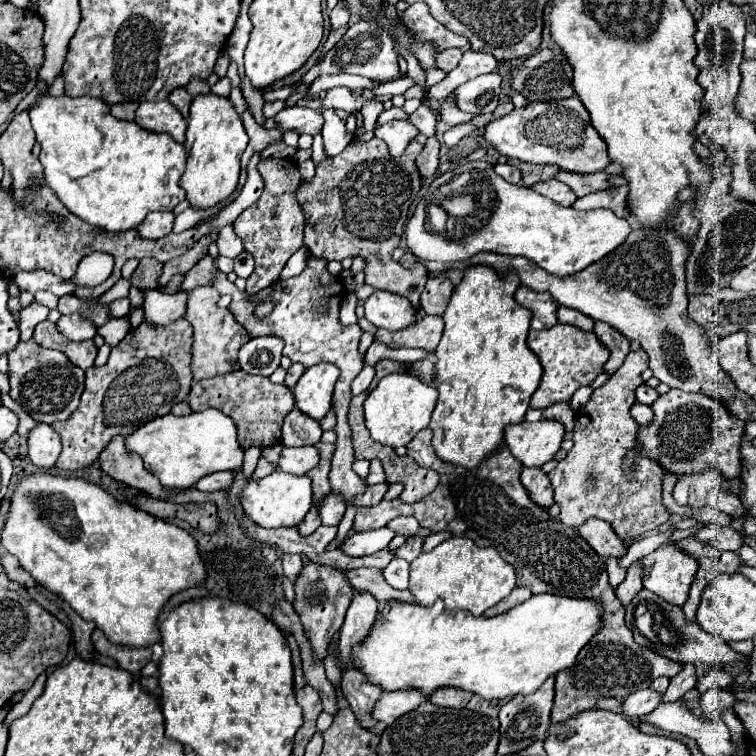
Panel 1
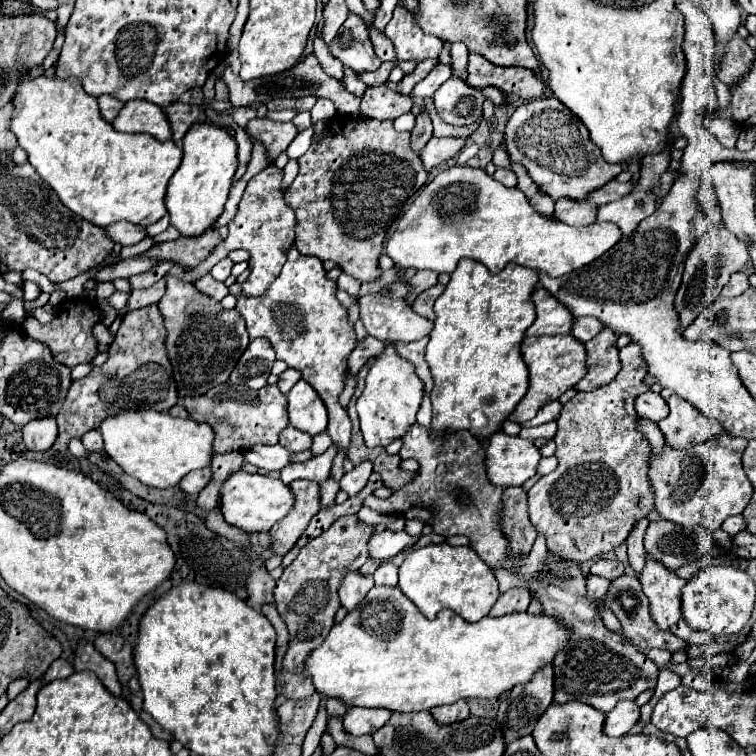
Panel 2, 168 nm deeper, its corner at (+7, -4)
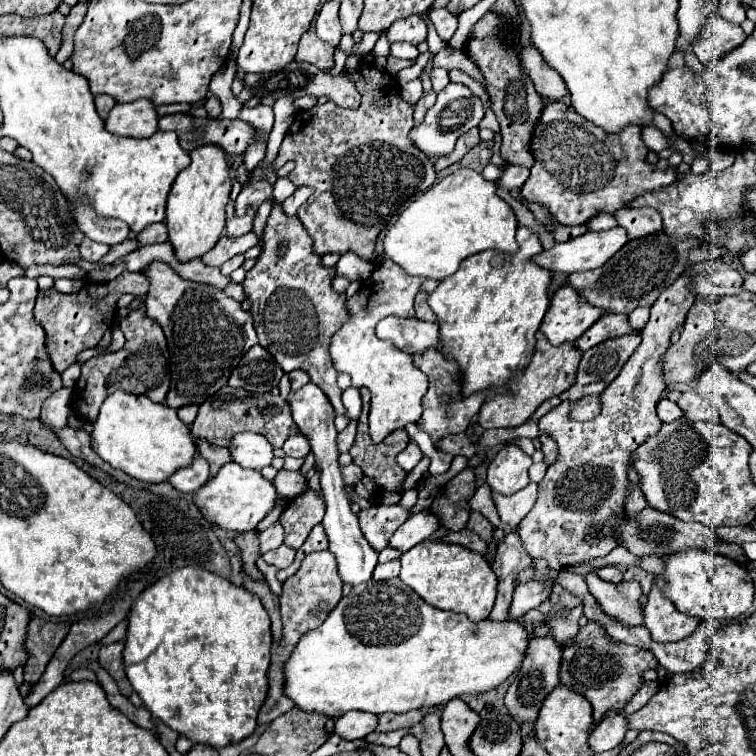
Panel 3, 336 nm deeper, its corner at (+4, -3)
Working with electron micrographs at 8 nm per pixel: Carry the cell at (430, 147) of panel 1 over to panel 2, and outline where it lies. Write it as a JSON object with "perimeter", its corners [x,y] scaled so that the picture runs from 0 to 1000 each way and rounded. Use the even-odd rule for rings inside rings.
{"perimeter":[[[560,144],[554,152],[552,152],[552,160],[549,160],[549,168],[544,173],[544,197],[549,202],[557,202],[557,197],[562,194],[562,189],[573,181],[573,165],[570,165],[570,155],[565,149],[565,144]]]}

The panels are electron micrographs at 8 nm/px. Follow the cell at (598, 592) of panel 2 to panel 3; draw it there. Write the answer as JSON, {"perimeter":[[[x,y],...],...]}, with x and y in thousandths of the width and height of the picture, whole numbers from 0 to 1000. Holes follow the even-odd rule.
{"perimeter":[[[767,799],[767,802],[762,802],[762,804],[757,804],[757,810],[754,810],[754,815],[751,815],[749,820],[728,817],[730,841],[733,841],[741,852],[749,849],[749,847],[754,847],[754,844],[759,844],[759,839],[765,836],[765,820],[767,820],[767,815],[772,812],[770,807],[772,807],[772,802]]]}

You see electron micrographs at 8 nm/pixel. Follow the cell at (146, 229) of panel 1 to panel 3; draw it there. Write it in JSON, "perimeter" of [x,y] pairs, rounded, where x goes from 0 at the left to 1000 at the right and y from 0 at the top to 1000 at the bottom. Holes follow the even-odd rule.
{"perimeter":[[[95,272],[95,280],[101,283],[101,294],[106,294],[106,304],[111,304],[111,310],[124,320],[151,325],[172,312],[172,302],[167,294],[130,286],[119,272]]]}

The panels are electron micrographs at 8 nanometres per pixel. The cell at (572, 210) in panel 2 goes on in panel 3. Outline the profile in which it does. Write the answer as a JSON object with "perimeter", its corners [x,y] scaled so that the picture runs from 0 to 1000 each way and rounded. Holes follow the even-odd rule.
{"perimeter":[[[794,280],[788,283],[786,288],[780,288],[775,296],[772,296],[778,304],[807,304],[815,299],[815,291],[810,283],[802,283],[802,280]]]}

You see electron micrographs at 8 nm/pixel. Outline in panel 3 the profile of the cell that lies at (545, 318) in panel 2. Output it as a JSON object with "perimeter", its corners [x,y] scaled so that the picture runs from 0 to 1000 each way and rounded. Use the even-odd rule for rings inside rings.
{"perimeter":[[[743,378],[730,389],[728,407],[714,429],[714,439],[728,450],[728,455],[741,452],[759,452],[772,442],[794,418],[799,410],[778,402],[770,397],[762,384],[754,378]]]}

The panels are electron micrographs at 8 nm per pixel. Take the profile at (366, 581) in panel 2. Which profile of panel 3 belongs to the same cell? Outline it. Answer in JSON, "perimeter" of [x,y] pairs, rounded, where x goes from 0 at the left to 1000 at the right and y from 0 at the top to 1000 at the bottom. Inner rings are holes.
{"perimeter":[[[407,505],[405,511],[399,511],[397,516],[392,516],[384,526],[384,540],[386,540],[386,553],[394,563],[394,569],[410,582],[413,598],[418,603],[418,619],[423,624],[423,646],[426,646],[426,661],[431,667],[431,680],[426,688],[426,696],[431,701],[434,709],[434,728],[444,735],[447,743],[447,759],[452,765],[455,772],[463,775],[474,775],[479,770],[487,770],[492,765],[492,757],[497,751],[500,743],[500,733],[492,728],[492,722],[487,722],[484,712],[479,709],[476,698],[474,698],[474,685],[471,680],[463,675],[460,659],[458,659],[458,640],[452,635],[452,624],[450,624],[450,614],[447,614],[447,590],[444,590],[444,566],[442,566],[442,540],[434,532],[431,521],[413,505]]]}

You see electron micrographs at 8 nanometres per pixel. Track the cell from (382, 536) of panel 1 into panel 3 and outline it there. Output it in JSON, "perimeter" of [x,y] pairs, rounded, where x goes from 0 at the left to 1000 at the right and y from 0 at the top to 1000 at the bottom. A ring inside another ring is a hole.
{"perimeter":[[[553,677],[542,683],[516,712],[516,725],[529,728],[529,733],[540,730],[545,722],[566,714],[579,701],[579,685],[569,677]]]}

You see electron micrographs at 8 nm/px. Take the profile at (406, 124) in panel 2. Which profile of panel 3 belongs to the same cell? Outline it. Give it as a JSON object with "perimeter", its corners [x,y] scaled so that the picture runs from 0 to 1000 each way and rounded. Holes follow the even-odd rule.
{"perimeter":[[[556,104],[545,106],[530,114],[529,124],[532,130],[545,140],[550,139],[560,126],[560,115]]]}

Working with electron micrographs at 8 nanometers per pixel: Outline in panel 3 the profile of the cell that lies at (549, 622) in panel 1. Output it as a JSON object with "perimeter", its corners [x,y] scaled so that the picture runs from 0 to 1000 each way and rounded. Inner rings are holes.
{"perimeter":[[[529,765],[508,770],[487,767],[468,775],[466,783],[447,796],[429,825],[415,836],[407,836],[394,849],[392,860],[376,878],[378,918],[386,921],[392,934],[399,939],[418,939],[423,944],[434,944],[437,950],[447,950],[442,968],[455,979],[476,979],[497,966],[497,944],[534,944],[550,937],[566,939],[574,934],[587,934],[598,923],[646,915],[661,907],[688,884],[698,852],[701,841],[688,823],[638,820],[627,825],[614,812],[587,810],[563,799]]]}

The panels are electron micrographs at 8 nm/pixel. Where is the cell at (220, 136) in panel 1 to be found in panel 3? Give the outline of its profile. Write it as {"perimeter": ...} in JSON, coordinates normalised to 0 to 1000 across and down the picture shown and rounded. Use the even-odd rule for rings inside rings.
{"perimeter":[[[270,190],[251,201],[251,220],[243,222],[222,257],[220,272],[220,302],[228,325],[241,347],[265,341],[272,336],[294,312],[299,296],[299,270],[307,251],[302,204],[286,190]]]}

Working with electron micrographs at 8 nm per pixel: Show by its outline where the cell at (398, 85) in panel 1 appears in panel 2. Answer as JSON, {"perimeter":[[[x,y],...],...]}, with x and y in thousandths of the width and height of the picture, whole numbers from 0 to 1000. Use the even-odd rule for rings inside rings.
{"perimeter":[[[578,83],[578,86],[570,91],[570,97],[567,97],[557,110],[549,112],[549,118],[546,118],[546,128],[552,128],[552,131],[573,128],[573,123],[575,123],[575,120],[578,120],[594,102],[597,102],[597,91],[594,91],[591,86]]]}

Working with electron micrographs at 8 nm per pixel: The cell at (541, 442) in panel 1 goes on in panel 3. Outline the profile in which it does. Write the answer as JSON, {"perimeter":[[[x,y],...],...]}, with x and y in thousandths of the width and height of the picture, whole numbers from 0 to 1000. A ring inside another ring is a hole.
{"perimeter":[[[669,587],[659,595],[653,608],[646,616],[646,640],[659,653],[680,653],[701,640],[698,619],[704,606],[693,601],[685,590]]]}

